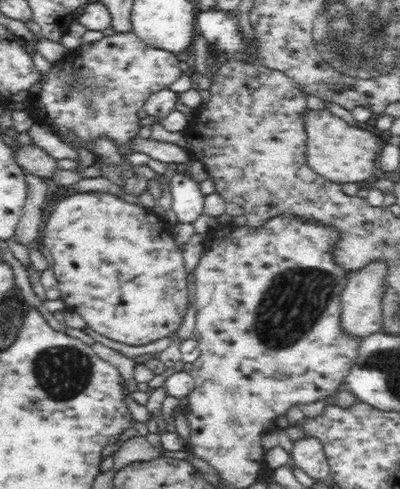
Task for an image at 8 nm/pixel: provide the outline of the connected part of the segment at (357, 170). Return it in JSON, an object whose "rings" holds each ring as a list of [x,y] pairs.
{"rings":[[[308,109],[306,111],[306,135],[308,151],[306,160],[319,176],[336,183],[358,183],[366,181],[377,173],[378,139],[370,128],[358,125],[352,127],[346,121],[333,115],[329,109]]]}

